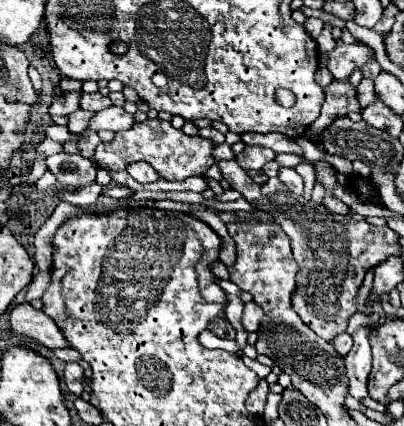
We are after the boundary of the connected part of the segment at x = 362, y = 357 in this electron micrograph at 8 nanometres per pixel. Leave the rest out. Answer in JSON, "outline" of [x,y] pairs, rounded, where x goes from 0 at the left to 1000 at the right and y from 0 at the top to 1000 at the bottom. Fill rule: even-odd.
{"outline":[[[896,763],[876,777],[876,810],[866,829],[851,838],[861,890],[866,890],[866,927],[891,946],[916,932],[911,927],[911,876],[921,866],[921,833],[916,833],[916,800],[911,800],[916,763]]]}

